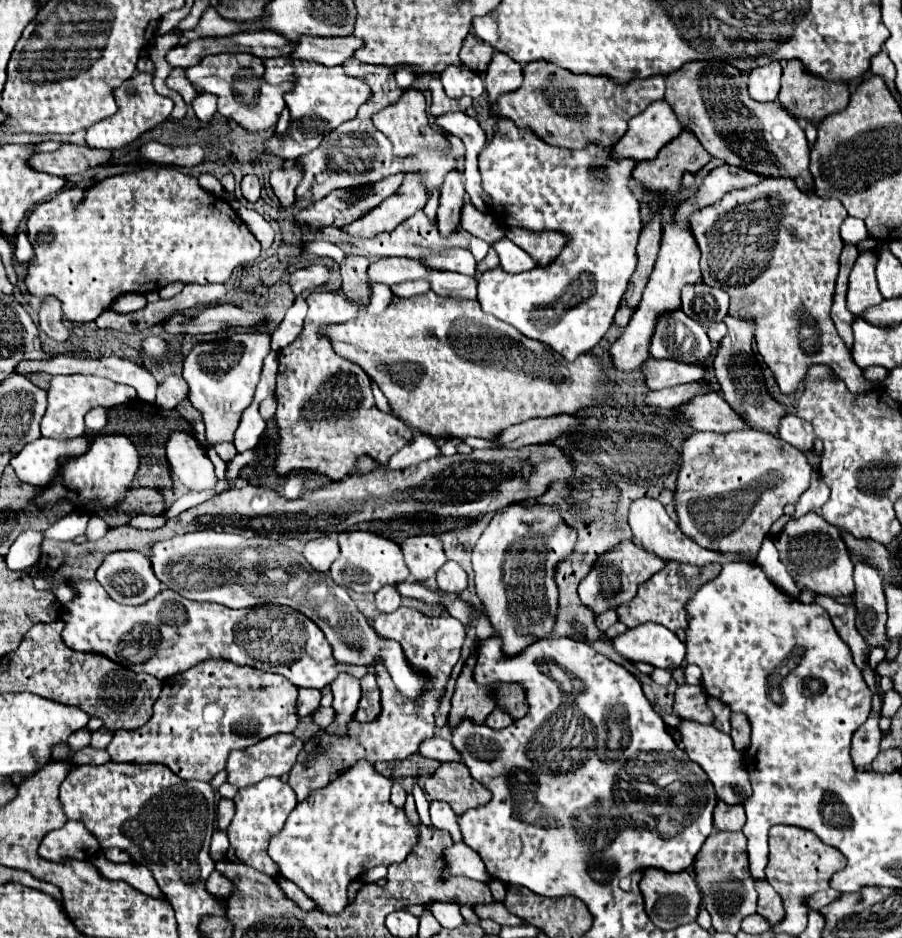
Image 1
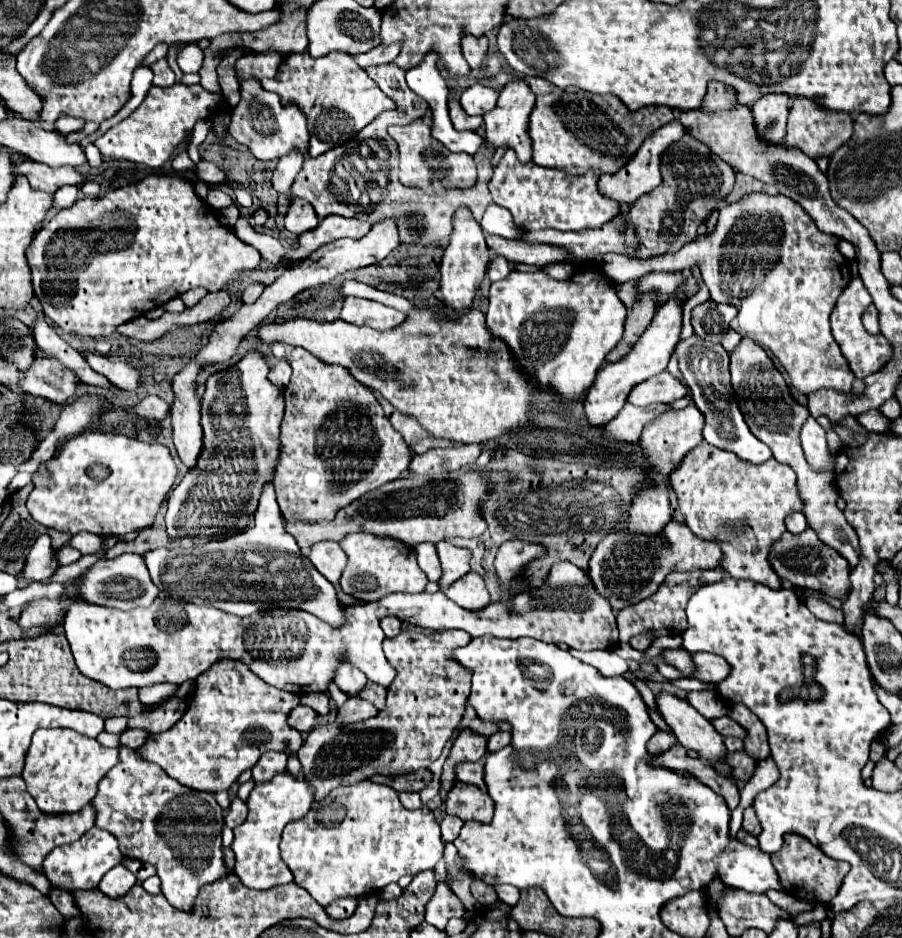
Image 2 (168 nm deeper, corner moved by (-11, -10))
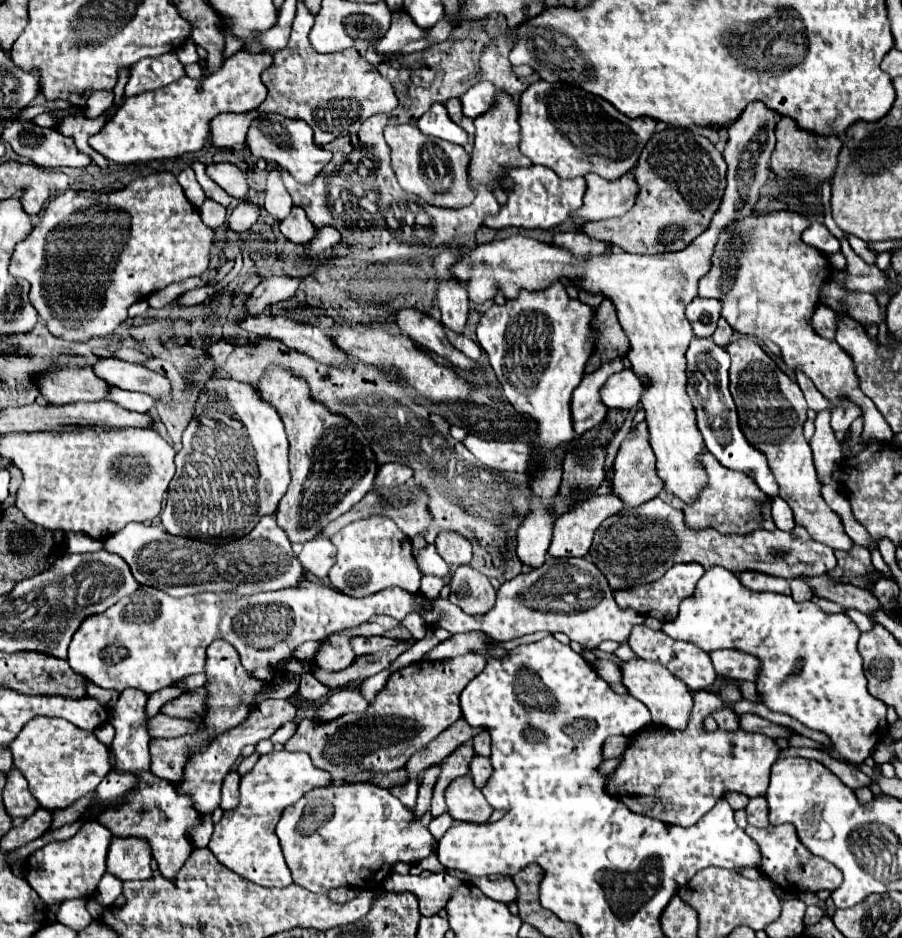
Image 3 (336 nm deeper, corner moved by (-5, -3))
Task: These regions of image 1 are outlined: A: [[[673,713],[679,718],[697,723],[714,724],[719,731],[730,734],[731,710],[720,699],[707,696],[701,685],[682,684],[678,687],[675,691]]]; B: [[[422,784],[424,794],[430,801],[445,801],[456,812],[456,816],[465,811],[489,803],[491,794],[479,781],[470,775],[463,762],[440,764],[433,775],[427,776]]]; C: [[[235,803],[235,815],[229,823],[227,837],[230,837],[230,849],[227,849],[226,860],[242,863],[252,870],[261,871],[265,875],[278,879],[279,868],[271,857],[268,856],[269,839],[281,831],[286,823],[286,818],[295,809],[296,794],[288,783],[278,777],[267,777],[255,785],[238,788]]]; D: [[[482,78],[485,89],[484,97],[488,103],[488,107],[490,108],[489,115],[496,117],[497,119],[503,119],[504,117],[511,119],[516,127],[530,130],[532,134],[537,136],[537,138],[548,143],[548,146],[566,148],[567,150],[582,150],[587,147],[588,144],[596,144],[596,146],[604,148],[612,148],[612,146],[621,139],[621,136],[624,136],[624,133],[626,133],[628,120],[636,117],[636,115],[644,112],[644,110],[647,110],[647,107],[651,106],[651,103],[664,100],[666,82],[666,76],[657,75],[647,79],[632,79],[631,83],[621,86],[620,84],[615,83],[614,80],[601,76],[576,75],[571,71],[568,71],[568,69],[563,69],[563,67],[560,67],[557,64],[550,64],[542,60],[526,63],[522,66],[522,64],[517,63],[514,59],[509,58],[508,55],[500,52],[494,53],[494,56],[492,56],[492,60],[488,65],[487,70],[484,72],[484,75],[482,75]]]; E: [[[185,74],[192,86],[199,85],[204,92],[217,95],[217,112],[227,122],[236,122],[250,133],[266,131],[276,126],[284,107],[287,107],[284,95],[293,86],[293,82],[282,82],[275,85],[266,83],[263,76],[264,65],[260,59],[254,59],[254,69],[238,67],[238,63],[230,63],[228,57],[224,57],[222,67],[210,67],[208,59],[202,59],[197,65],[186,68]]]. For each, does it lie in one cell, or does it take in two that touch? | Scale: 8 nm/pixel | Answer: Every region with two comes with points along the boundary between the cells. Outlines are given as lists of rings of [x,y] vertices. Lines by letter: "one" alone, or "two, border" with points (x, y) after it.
A: two, border (707, 696), (707, 707), (714, 715), (713, 723)
B: one
C: one
D: two, border (523, 66), (519, 88), (505, 93), (493, 106), (495, 111), (504, 116)
E: one

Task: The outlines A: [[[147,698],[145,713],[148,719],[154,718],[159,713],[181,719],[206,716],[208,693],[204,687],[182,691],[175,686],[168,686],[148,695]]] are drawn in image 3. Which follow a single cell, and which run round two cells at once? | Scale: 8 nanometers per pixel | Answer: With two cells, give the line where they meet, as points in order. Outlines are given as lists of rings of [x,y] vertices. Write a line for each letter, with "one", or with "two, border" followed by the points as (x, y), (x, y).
A: two, border (185, 691), (174, 699), (169, 700), (159, 710), (160, 712)

